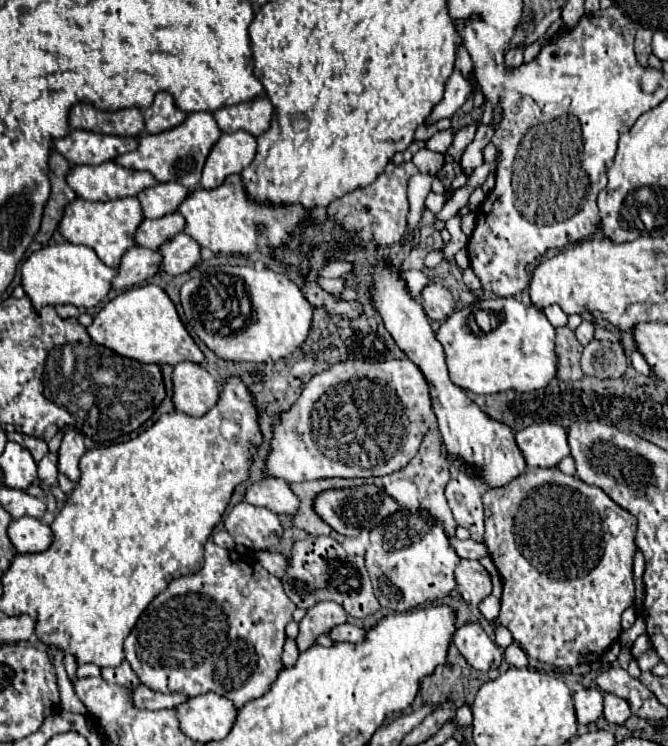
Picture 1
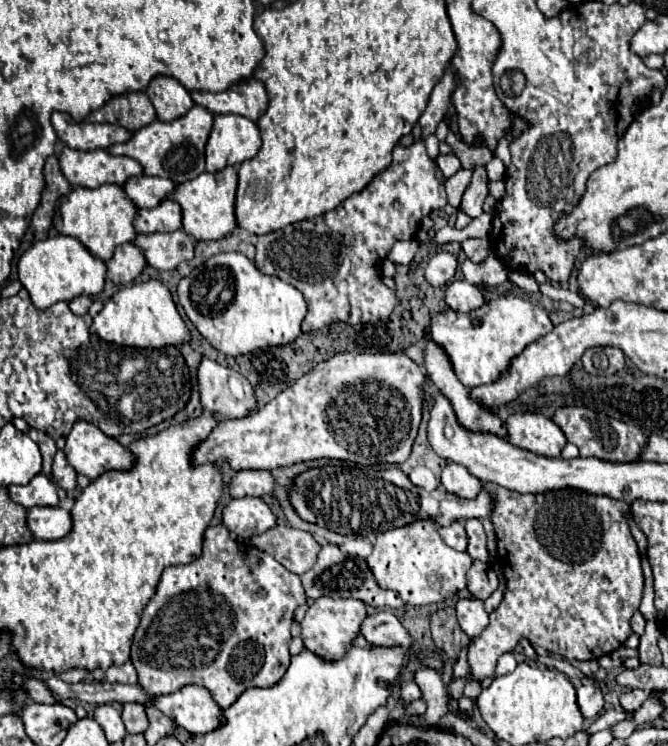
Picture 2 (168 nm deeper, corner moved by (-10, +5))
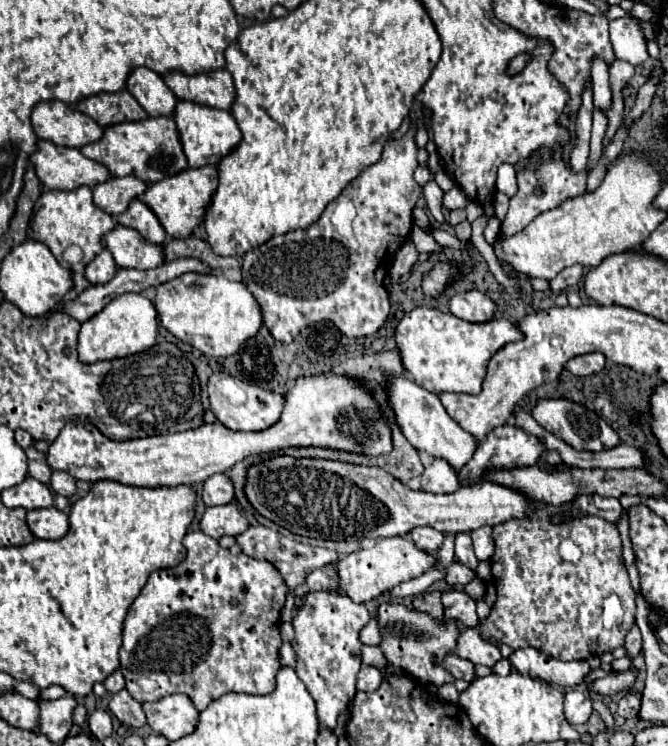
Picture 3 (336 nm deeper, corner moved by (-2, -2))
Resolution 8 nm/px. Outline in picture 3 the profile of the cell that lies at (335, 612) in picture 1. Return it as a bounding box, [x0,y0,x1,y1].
[292,590,370,730]

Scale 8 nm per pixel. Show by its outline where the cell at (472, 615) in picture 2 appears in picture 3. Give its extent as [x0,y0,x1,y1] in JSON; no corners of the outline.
[442,590,478,628]

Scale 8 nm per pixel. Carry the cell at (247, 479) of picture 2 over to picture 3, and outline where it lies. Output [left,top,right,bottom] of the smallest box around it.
[202,474,234,506]

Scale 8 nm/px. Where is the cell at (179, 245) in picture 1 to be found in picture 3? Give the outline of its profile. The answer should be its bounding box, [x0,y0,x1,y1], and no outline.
[102,224,164,270]

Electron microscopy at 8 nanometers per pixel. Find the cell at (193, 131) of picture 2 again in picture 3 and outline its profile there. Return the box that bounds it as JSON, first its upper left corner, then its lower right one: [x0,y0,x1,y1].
[80,116,188,182]

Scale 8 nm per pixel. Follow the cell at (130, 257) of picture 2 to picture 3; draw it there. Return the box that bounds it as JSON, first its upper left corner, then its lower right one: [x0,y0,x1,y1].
[84,250,118,284]

